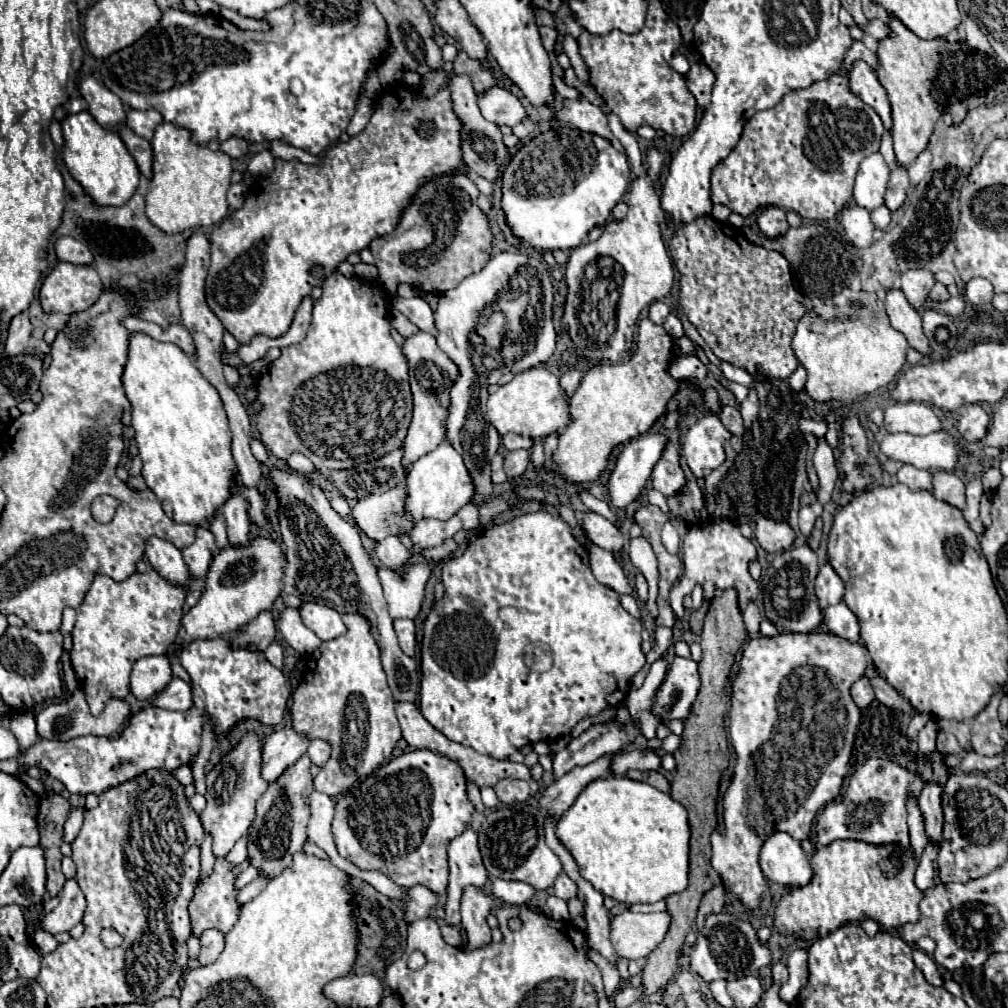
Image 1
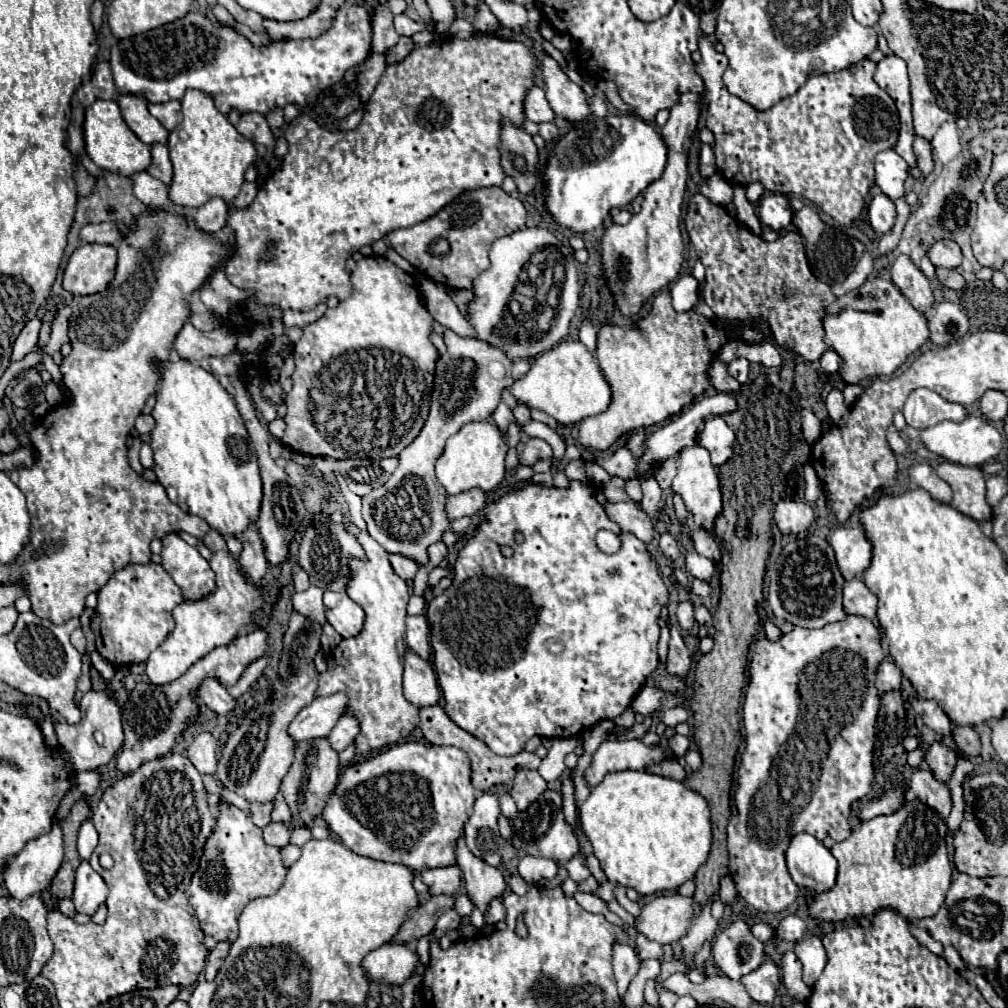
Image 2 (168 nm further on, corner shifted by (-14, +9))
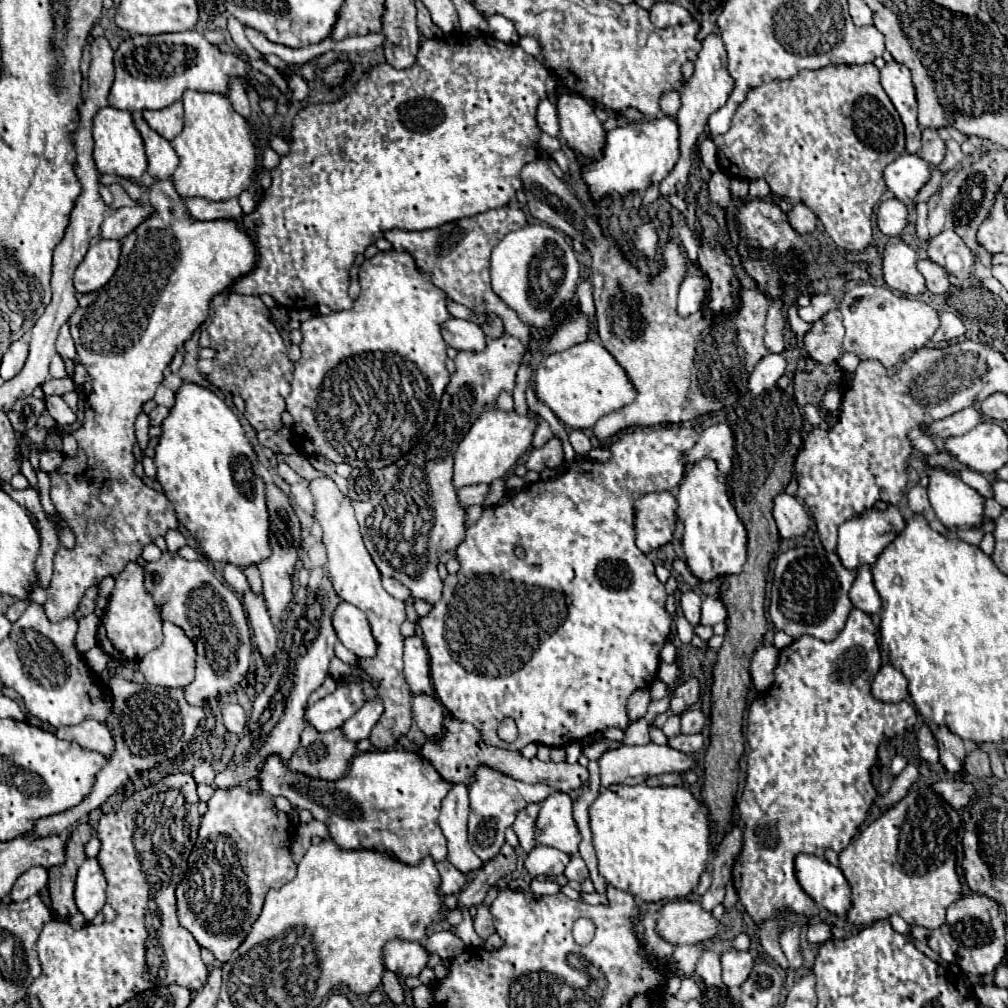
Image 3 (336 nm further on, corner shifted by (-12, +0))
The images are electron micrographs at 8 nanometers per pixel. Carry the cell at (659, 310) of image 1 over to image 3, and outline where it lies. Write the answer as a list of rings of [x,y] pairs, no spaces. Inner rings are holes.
[[[703,274],[687,276],[679,288],[677,312],[681,316],[689,316],[689,314],[701,310],[707,302],[707,294],[709,294],[709,280]]]

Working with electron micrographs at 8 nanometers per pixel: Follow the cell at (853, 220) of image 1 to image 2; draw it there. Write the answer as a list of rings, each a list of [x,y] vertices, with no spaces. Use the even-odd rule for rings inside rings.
[[[879,193],[869,203],[869,223],[875,229],[875,233],[887,233],[891,231],[895,223],[895,205],[887,195]]]

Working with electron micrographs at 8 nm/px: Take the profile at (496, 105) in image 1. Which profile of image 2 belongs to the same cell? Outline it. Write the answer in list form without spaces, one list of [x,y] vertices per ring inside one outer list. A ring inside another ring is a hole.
[[[531,87],[525,95],[525,101],[523,101],[523,109],[525,109],[525,117],[535,121],[535,123],[543,123],[543,121],[553,121],[555,113],[553,109],[549,107],[547,99],[545,99],[545,93],[543,89],[539,87]]]

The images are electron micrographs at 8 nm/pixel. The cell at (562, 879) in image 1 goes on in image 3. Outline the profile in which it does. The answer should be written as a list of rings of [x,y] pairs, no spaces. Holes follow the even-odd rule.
[[[575,854],[575,856],[571,858],[571,862],[567,864],[565,876],[567,876],[569,880],[577,880],[577,882],[583,882],[583,880],[589,876],[589,870],[587,870],[587,866],[585,866],[585,862],[583,862],[583,858],[581,858],[579,854]]]

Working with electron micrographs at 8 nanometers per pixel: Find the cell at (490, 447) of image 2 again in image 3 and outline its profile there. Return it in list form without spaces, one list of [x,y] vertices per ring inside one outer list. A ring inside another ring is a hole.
[[[495,406],[485,408],[457,448],[455,470],[453,470],[455,488],[481,482],[491,484],[493,480],[503,478],[515,466],[515,462],[531,448],[535,428],[537,420],[531,414],[519,416],[515,410],[503,412]]]

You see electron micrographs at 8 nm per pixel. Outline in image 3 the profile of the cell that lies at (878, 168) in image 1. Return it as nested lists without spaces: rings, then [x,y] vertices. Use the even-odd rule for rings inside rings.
[[[903,154],[885,168],[885,182],[893,196],[909,202],[929,182],[931,166],[919,154]]]

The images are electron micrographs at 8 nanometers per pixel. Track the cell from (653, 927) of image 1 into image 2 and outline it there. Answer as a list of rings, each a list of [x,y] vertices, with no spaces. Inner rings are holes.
[[[659,895],[645,903],[639,917],[635,919],[635,929],[649,941],[661,945],[675,943],[685,935],[693,919],[691,897],[681,895]]]

